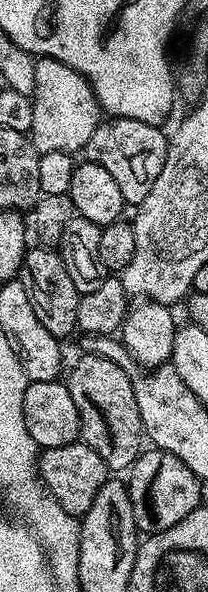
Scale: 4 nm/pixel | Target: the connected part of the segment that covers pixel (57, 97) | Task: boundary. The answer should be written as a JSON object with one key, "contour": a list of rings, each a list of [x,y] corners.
{"contour":[[[35,58],[36,89],[32,96],[32,129],[28,132],[34,147],[43,151],[81,152],[88,145],[88,137],[96,133],[104,112],[90,83],[76,69],[55,59]]]}

